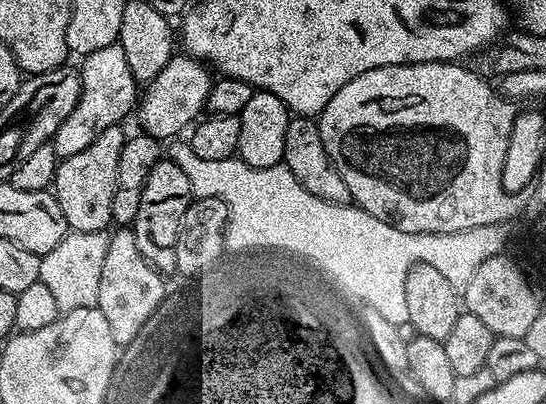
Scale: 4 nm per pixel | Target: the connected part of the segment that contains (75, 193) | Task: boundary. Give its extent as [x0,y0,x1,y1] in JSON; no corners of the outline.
[51,125,127,231]

